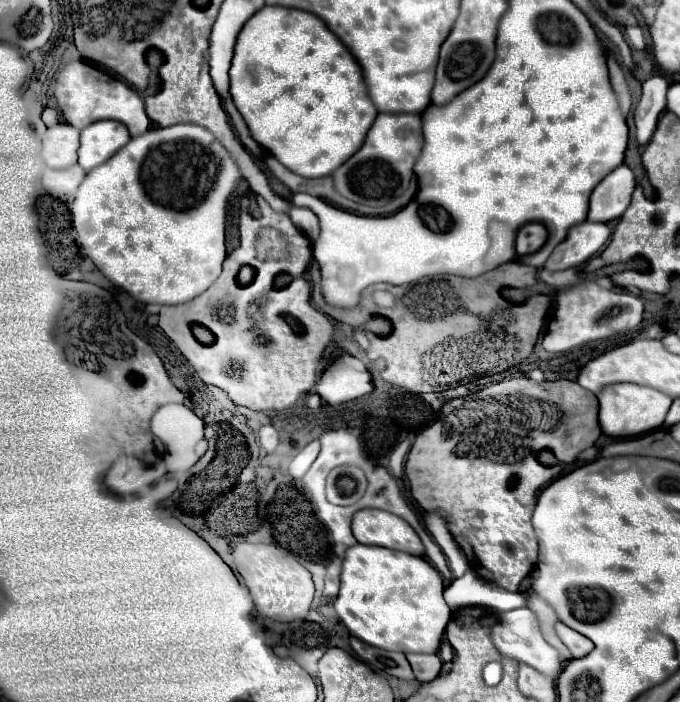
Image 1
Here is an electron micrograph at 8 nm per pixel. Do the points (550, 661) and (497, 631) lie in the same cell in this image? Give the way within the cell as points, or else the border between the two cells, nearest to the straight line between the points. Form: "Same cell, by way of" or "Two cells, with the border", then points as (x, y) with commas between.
Same cell, by way of (544, 663), (499, 643)

